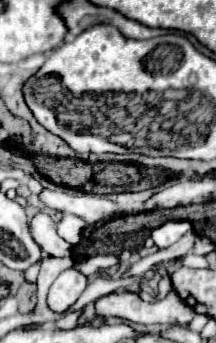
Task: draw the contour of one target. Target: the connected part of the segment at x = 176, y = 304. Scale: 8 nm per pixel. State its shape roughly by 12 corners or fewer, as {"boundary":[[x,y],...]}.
{"boundary":[[121,291],[97,299],[103,317],[145,325],[187,325],[195,311],[177,293],[143,301]]}

